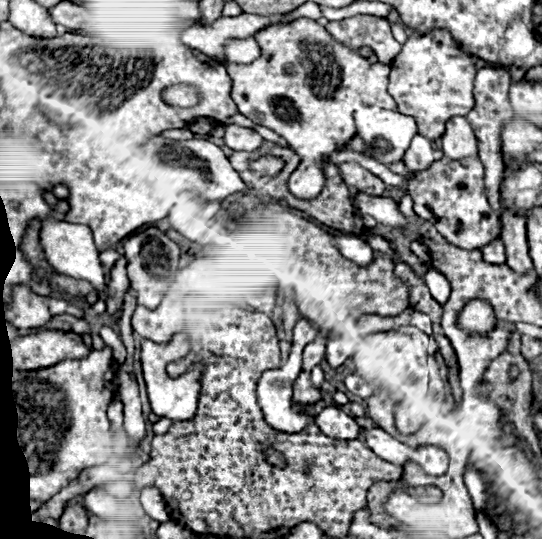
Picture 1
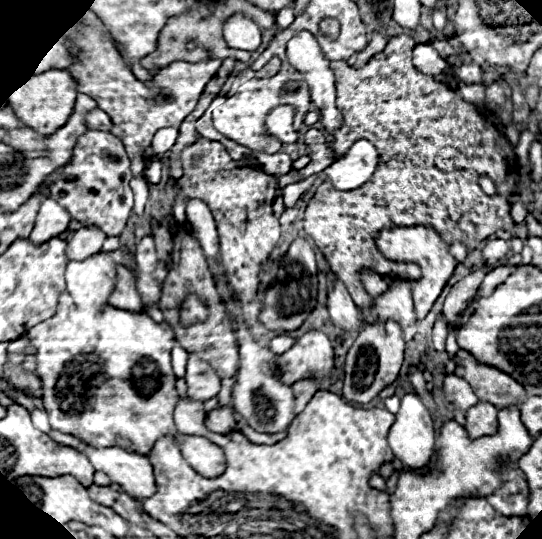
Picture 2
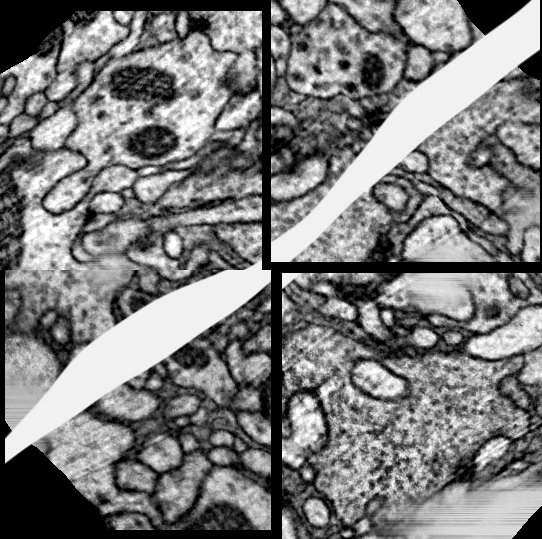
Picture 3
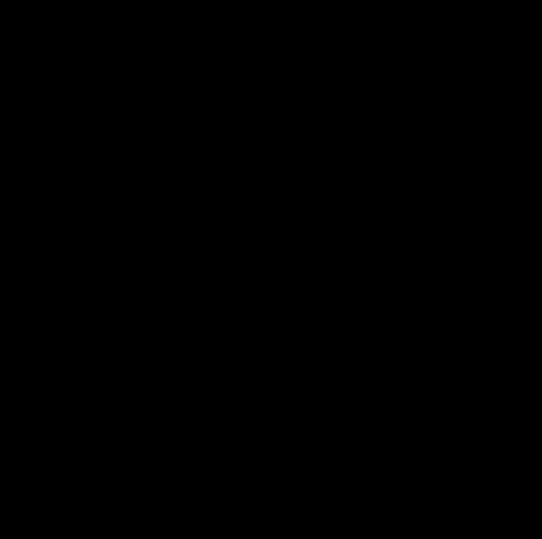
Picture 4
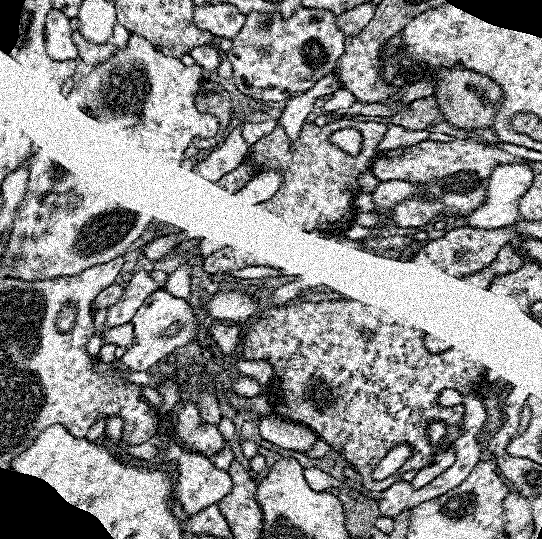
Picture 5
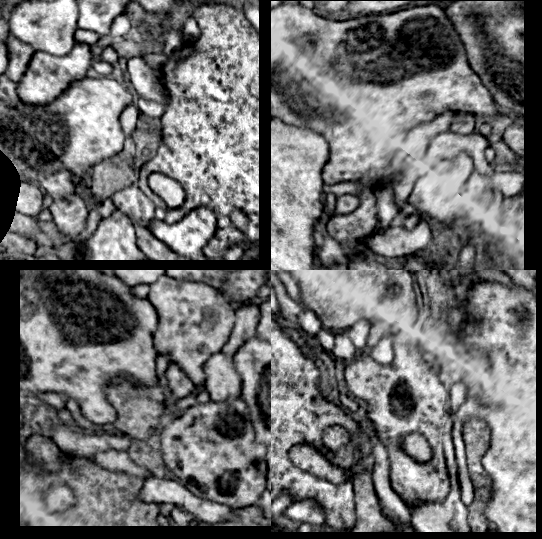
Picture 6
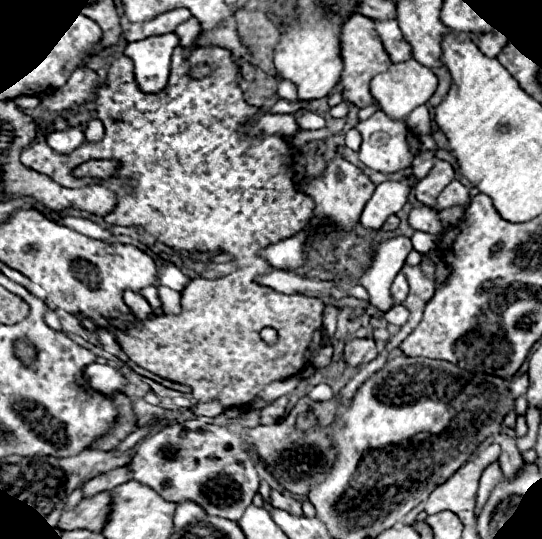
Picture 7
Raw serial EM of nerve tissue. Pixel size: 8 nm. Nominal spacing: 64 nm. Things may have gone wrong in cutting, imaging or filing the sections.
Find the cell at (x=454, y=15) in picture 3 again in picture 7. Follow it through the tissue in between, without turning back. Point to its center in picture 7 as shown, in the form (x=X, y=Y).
(x=139, y=518)

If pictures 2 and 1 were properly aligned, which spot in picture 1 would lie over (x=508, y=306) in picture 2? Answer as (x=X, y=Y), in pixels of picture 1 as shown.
(x=87, y=419)

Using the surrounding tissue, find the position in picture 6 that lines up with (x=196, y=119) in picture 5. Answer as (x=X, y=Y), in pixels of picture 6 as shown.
(x=99, y=398)

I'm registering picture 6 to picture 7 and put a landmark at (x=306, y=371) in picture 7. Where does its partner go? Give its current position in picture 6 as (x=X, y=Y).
(x=62, y=441)

